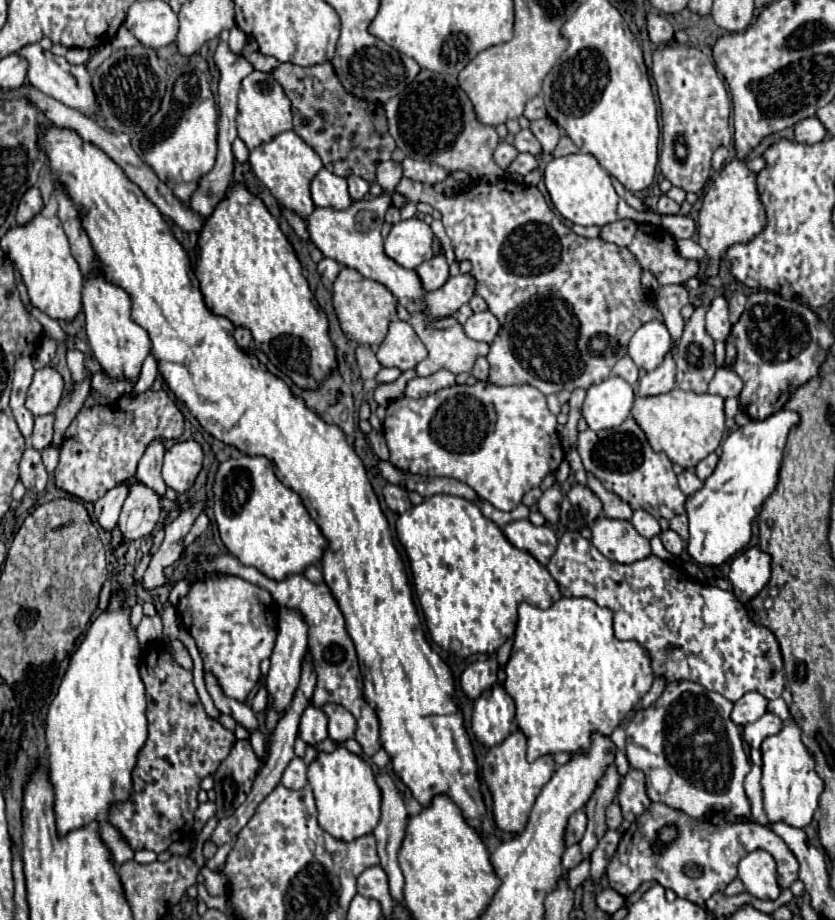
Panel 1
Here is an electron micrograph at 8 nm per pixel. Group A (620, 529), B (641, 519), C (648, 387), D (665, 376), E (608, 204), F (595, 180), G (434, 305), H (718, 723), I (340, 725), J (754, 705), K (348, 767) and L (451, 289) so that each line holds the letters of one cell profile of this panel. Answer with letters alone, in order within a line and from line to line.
A
B
C D
E F
G L
H
I
J
K

